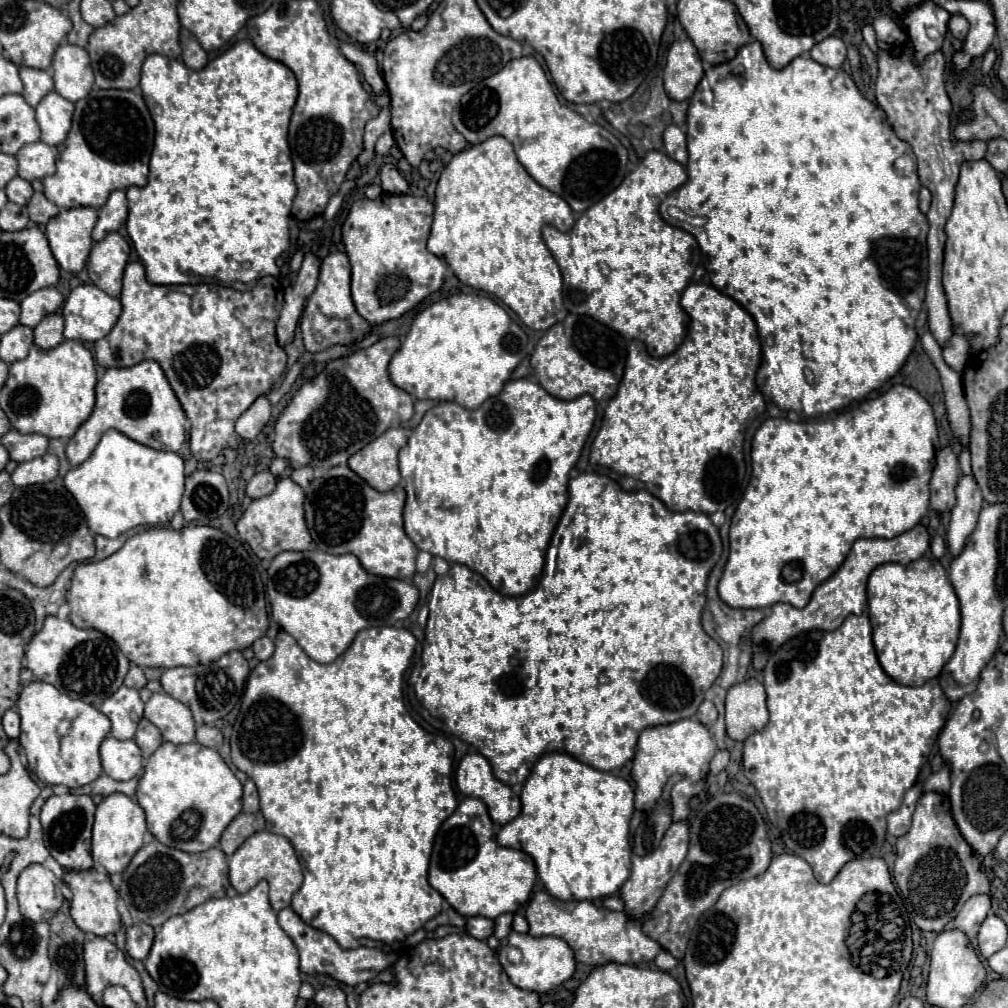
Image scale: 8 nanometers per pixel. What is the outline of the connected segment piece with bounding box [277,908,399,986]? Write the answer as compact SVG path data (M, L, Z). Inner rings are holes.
M283 908L279 914L279 926L289 934L289 938L295 942L299 956L301 956L301 970L305 974L329 974L335 980L347 984L347 986L357 986L361 982L369 982L371 978L375 978L379 972L387 970L389 966L393 966L399 958L397 952L391 954L381 954L381 950L377 948L355 948L355 950L343 950L333 938L329 938L329 934L307 926L291 908Z

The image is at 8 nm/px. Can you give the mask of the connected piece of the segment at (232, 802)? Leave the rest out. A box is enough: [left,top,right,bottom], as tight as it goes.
[137,742,243,852]

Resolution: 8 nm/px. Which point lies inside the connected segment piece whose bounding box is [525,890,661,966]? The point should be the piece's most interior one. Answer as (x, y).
(596, 936)

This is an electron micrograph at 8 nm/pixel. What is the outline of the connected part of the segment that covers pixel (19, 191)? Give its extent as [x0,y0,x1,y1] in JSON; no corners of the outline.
[5,176,33,206]

